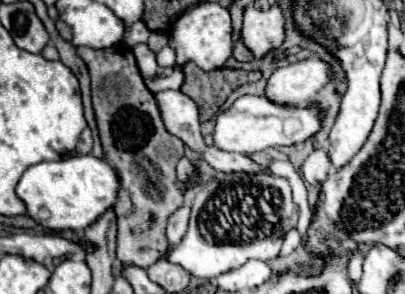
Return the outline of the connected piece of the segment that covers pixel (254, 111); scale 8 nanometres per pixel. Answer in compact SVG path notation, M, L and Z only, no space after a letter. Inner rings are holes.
M244 95L236 99L230 109L216 117L214 125L214 147L232 153L256 153L266 147L280 147L280 145L294 145L298 141L306 141L308 137L316 135L320 129L322 115L316 107L278 107L270 103L266 97Z

